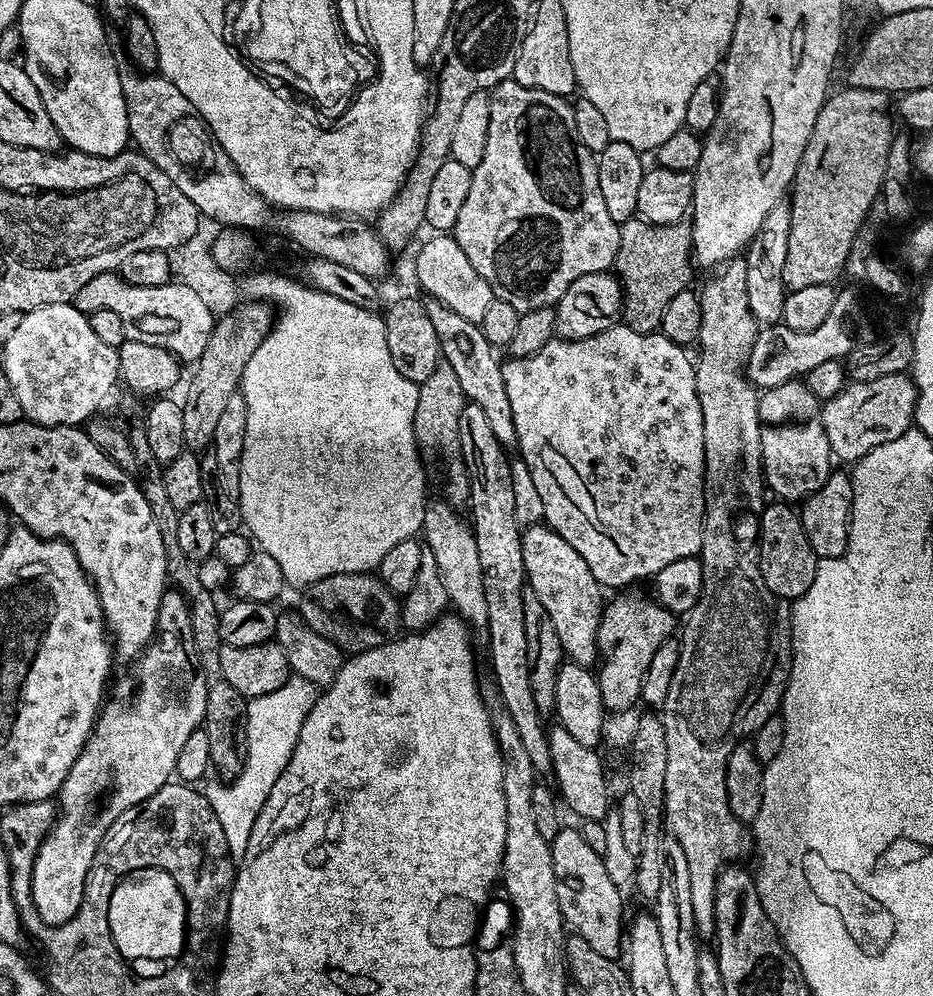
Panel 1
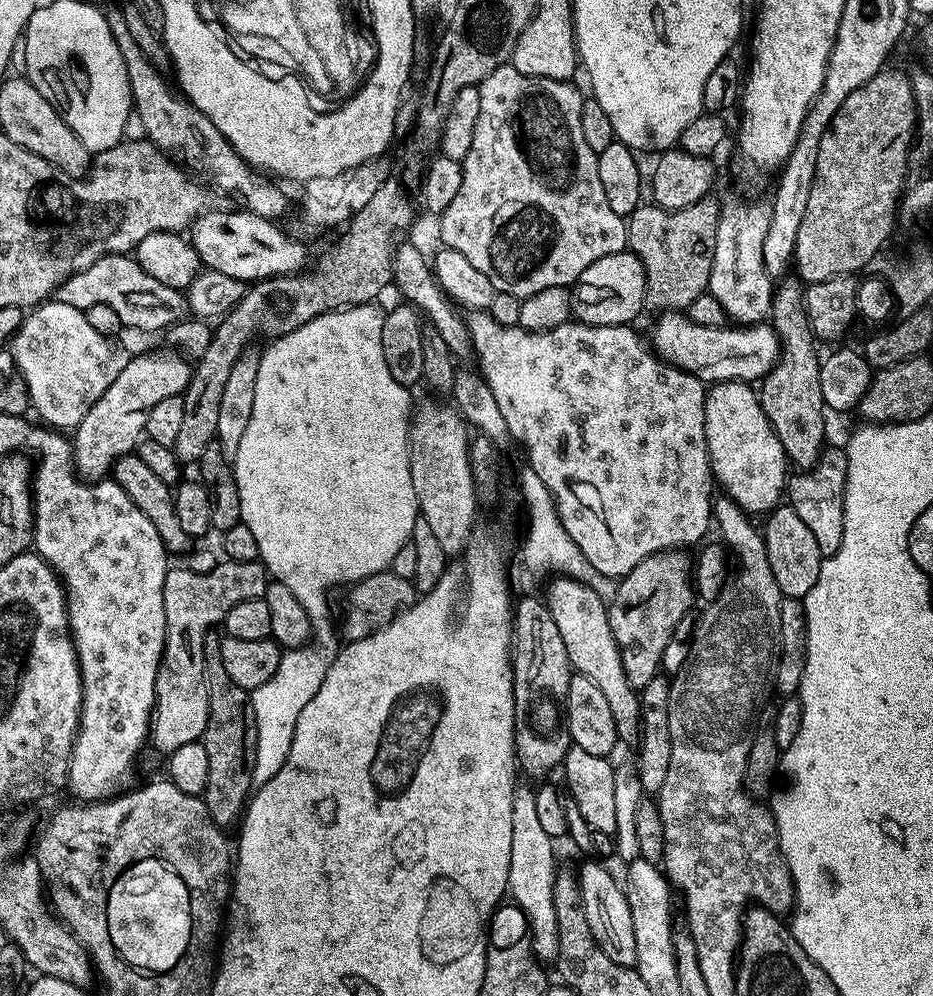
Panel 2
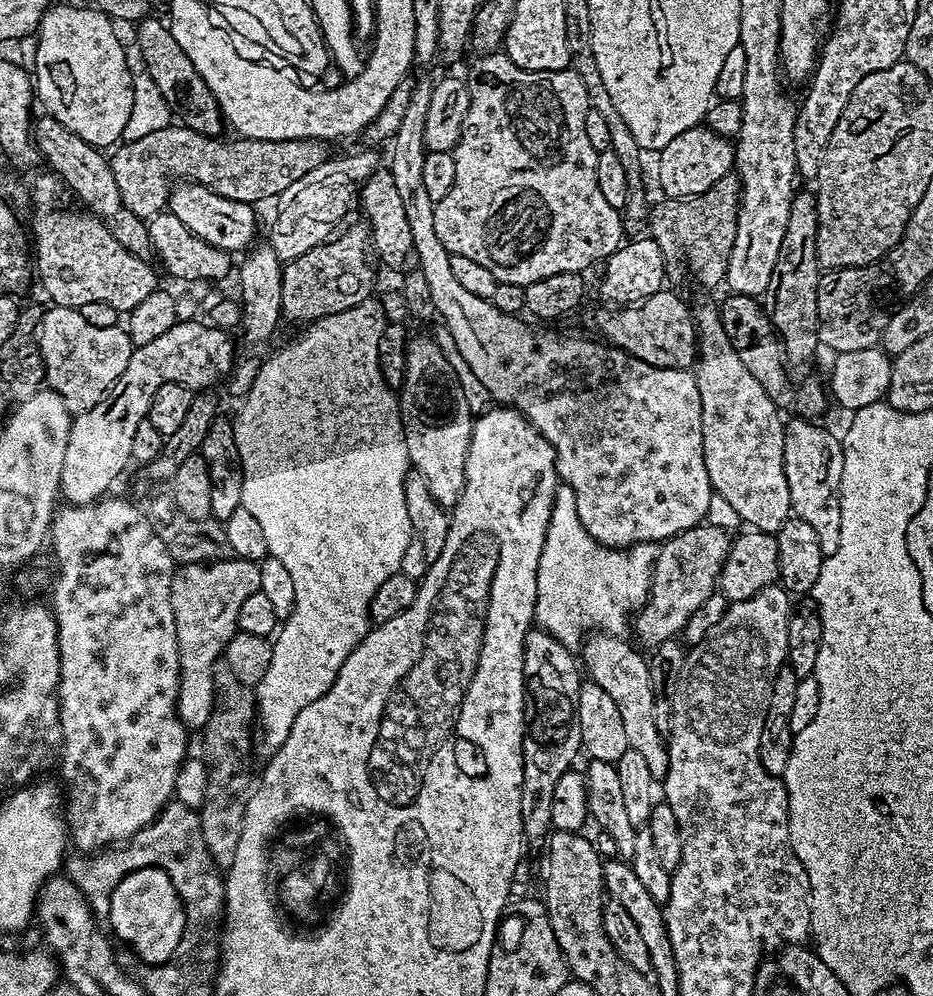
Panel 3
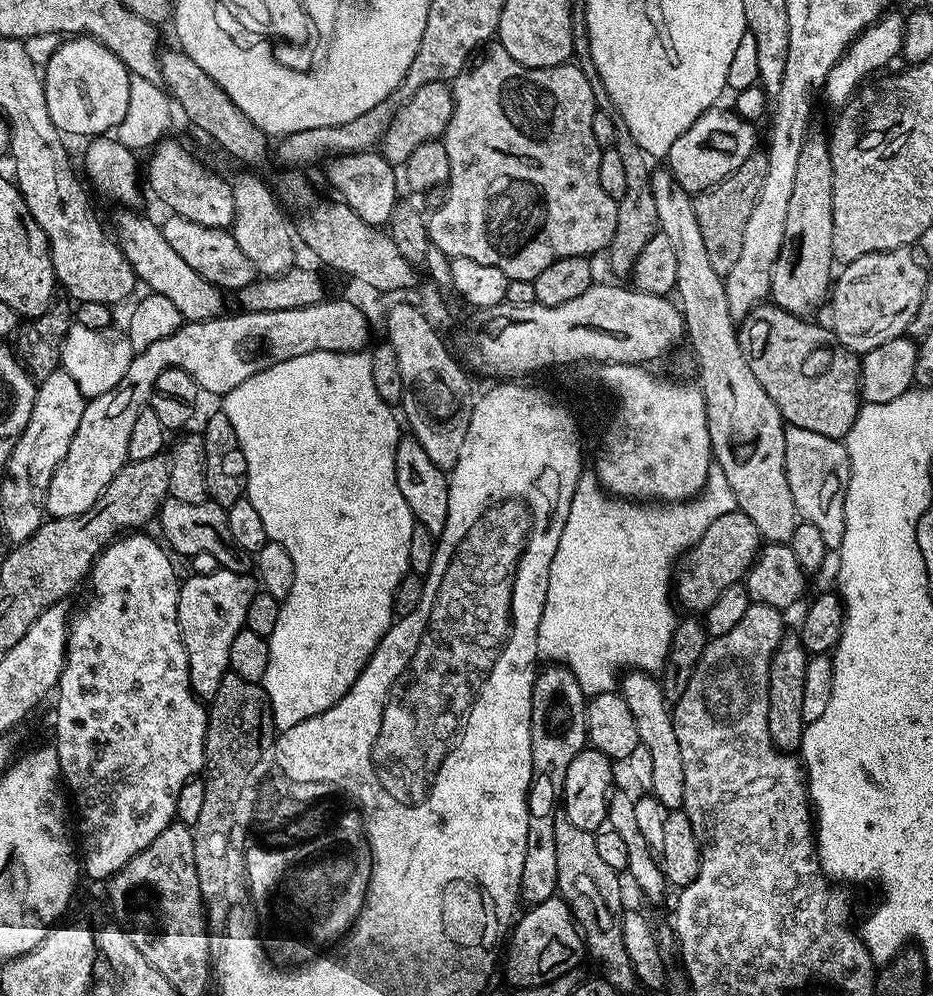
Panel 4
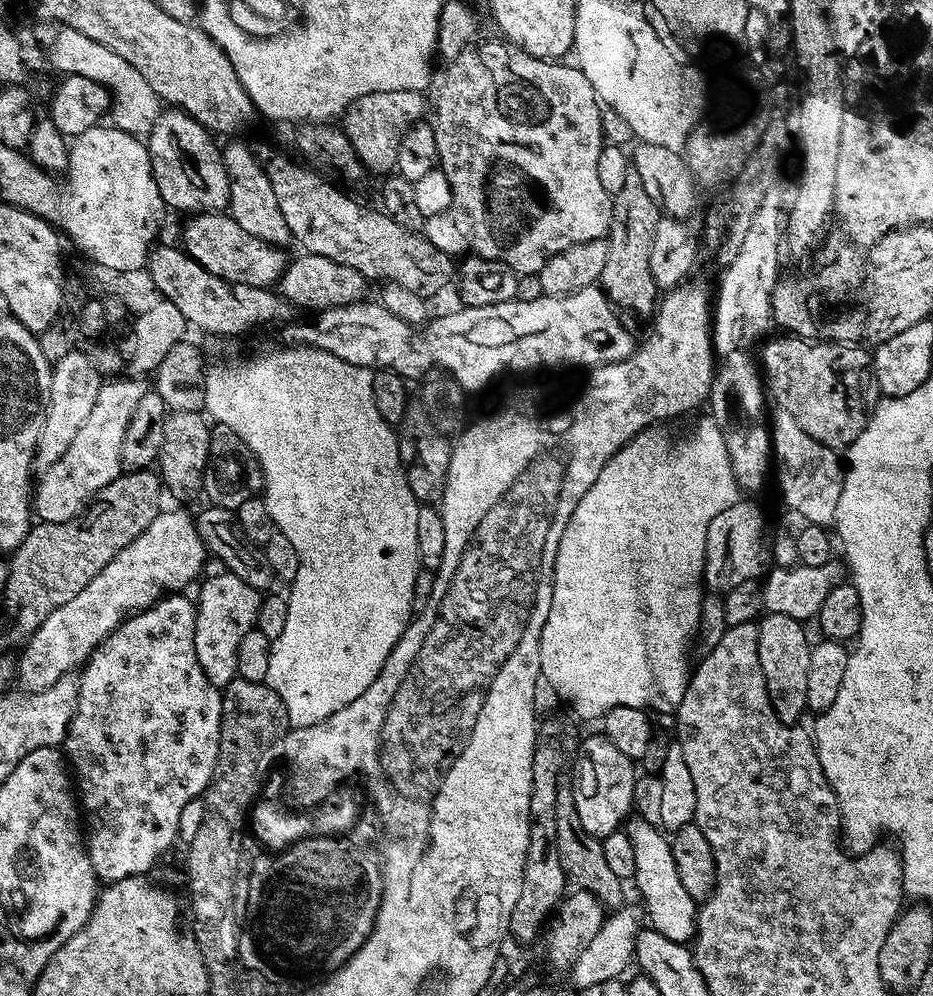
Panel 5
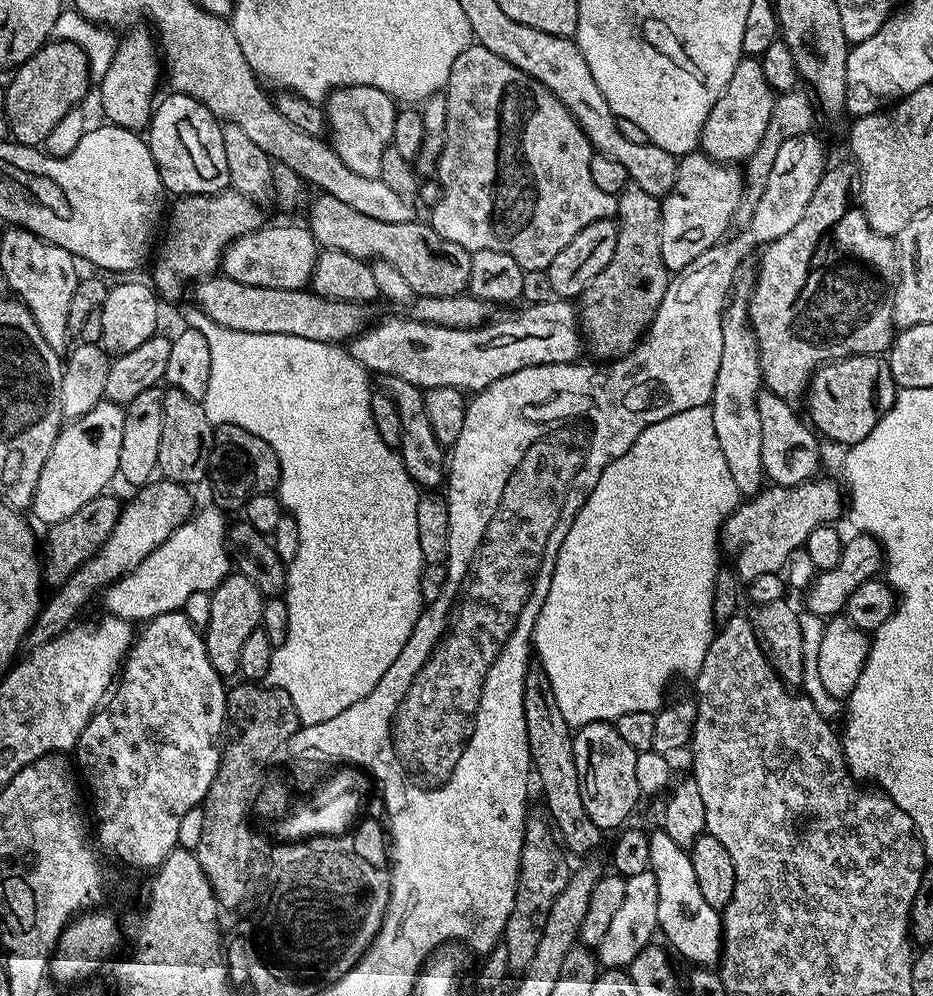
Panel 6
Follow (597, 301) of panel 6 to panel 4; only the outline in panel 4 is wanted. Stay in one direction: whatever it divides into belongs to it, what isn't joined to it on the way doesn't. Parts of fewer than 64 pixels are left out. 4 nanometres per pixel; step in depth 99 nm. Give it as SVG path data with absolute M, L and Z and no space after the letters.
M617 115L612 116L612 125L616 135L616 149L622 161L622 167L626 173L626 194L617 203L618 226L614 230L612 243L606 249L608 264L616 276L627 277L631 273L638 254L642 254L642 246L650 242L652 236L658 232L658 209L654 206L654 194L652 193L652 168L650 158L638 146L638 142L632 140L630 130L626 130L626 122Z

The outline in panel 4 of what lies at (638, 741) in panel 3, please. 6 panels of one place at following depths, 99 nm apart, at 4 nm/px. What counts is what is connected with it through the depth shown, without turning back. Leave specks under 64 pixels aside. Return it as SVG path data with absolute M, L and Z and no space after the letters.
M628 670L623 673L618 691L623 696L638 730L638 738L648 750L651 761L651 795L656 798L664 810L676 810L684 802L684 779L682 778L682 754L678 751L678 734L674 734L674 722L670 704L664 701L661 681L655 675Z

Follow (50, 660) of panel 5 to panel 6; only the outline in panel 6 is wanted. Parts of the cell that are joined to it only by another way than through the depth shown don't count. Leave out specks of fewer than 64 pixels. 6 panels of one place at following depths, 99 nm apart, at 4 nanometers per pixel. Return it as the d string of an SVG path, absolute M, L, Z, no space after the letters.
M215 506L197 507L188 520L178 525L170 534L170 538L166 538L162 546L158 546L158 550L151 552L141 564L134 566L134 570L130 570L125 576L121 576L119 580L104 589L102 593L103 611L109 616L117 616L123 620L147 622L167 612L181 611L190 594L199 591L211 594L234 568L234 561L228 547L230 524L229 521L224 521L224 516L225 513Z

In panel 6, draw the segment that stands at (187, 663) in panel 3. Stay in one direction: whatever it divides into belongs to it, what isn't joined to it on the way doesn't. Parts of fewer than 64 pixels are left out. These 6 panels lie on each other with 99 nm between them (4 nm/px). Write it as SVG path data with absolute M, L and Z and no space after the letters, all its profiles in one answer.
M229 574L229 576L212 591L209 600L210 620L207 628L203 629L202 635L204 645L208 651L208 657L210 658L210 666L214 666L214 670L221 678L229 678L228 676L232 675L235 677L240 671L238 662L242 655L242 646L246 643L246 638L250 638L250 634L254 634L254 630L260 627L265 597L261 596L258 586L254 586L254 582L250 582L250 578L239 574Z

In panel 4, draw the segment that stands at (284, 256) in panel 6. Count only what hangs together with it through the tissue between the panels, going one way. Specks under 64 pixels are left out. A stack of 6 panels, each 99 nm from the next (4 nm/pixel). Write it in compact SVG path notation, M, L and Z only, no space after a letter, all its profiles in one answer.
M168 214L165 217L165 220L162 220L162 227L167 244L191 269L202 274L206 282L210 282L215 288L221 290L235 290L257 279L255 269L239 249L229 229L198 226L198 222L190 222L175 214Z

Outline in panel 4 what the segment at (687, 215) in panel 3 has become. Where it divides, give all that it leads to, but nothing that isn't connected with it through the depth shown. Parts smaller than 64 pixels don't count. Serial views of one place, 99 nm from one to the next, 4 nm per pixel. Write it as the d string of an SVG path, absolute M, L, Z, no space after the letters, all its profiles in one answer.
M757 150L752 153L734 174L722 178L712 188L699 193L693 199L692 206L698 220L698 230L702 232L702 243L706 246L706 255L720 276L726 277L734 270L734 262L742 254L742 234L746 231L746 222L750 219L750 210L762 190L762 178L766 178L766 155Z

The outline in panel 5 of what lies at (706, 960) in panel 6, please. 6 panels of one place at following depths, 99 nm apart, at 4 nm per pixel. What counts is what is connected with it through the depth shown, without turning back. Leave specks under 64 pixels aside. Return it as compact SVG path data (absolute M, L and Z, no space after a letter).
M641 818L629 819L626 831L637 855L634 884L644 898L642 908L646 913L647 923L658 934L666 934L666 938L679 944L688 944L696 935L698 901L689 894L686 886L682 886L680 866L676 862L676 853L672 850L669 837L664 837L665 833L657 825Z

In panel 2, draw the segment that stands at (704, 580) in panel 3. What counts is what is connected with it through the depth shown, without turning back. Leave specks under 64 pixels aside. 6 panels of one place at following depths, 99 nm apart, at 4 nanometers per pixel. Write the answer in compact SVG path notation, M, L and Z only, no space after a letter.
M684 550L659 552L634 566L626 574L610 596L608 621L614 630L614 642L618 642L622 654L622 670L634 689L646 686L661 671L663 651L670 642L674 628L684 615L693 611L694 564Z

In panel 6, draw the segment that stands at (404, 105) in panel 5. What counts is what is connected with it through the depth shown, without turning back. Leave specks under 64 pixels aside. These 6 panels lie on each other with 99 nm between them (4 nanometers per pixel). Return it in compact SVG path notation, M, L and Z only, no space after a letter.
M346 86L328 93L323 101L326 136L342 162L365 178L378 179L382 152L392 143L397 101L374 86Z

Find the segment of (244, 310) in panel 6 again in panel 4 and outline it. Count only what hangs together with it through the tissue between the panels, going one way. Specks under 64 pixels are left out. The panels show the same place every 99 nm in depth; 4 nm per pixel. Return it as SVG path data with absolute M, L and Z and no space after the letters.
M124 210L116 220L116 232L114 239L120 245L122 254L126 262L134 270L137 281L146 286L149 293L162 295L168 301L174 303L180 312L183 321L192 323L194 321L213 320L213 318L223 313L225 293L221 289L215 288L202 274L198 274L174 249L167 244L164 237L164 229L159 223L147 220L144 216L139 216L136 210Z

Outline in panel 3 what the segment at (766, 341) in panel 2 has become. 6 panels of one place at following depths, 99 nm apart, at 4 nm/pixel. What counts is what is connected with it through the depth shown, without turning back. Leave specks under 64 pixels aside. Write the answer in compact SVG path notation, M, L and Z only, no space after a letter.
M661 290L646 298L639 306L616 306L612 312L600 312L596 316L596 328L601 337L615 348L621 348L642 362L659 368L691 369L696 363L696 323L692 321L691 307L683 304L674 293Z

